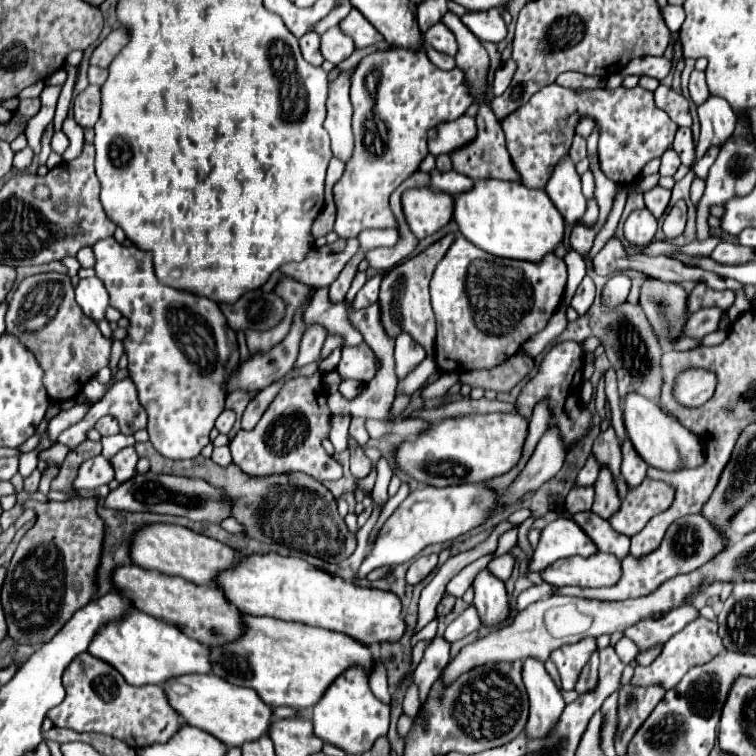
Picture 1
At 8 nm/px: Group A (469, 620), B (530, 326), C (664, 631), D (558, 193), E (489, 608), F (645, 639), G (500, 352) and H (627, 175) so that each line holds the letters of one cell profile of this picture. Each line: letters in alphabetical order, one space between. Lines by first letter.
A
B G
C F
D
E
H

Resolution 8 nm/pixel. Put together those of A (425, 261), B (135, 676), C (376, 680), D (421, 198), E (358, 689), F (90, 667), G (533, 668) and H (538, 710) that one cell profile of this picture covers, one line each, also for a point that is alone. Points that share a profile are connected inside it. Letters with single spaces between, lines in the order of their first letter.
A
B
C
D
E
F
G H

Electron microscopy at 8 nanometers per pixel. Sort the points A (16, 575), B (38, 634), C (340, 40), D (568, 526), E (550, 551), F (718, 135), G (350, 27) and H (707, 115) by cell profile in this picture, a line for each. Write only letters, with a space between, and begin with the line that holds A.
A B
C
D E
F H
G

